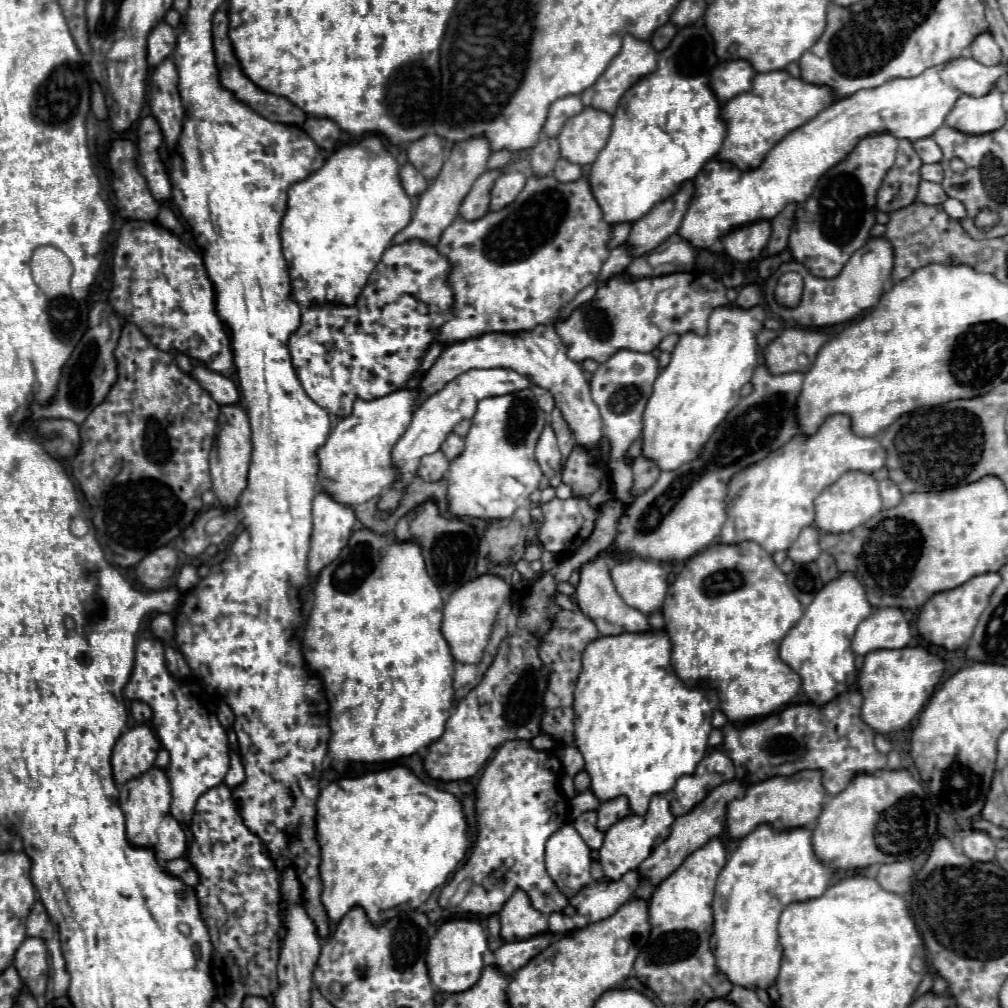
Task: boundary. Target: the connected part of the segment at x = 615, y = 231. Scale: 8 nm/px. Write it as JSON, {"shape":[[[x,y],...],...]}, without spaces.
{"shape":[[[618,224],[612,228],[612,240],[608,242],[608,248],[618,248],[628,240],[628,232],[630,232],[630,224]]]}

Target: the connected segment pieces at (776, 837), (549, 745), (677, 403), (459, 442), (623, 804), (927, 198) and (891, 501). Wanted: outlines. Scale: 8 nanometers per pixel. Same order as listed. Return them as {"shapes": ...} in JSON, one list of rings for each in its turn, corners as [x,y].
{"shapes":[[[[762,824],[740,840],[716,880],[712,902],[714,932],[710,948],[714,948],[716,968],[726,974],[728,982],[750,990],[768,990],[774,986],[782,956],[776,930],[782,912],[778,902],[780,906],[788,906],[796,900],[822,896],[824,888],[828,888],[830,874],[832,870],[816,860],[812,832],[806,828],[776,832],[768,824]]],[[[538,734],[536,738],[530,740],[530,744],[536,750],[552,750],[554,748],[554,740],[550,736],[546,736],[546,734]]],[[[736,306],[716,308],[708,320],[706,336],[696,336],[694,332],[680,336],[672,352],[670,364],[658,374],[654,382],[654,392],[644,410],[644,424],[640,436],[642,456],[648,456],[648,460],[656,460],[656,466],[660,470],[676,470],[680,468],[680,464],[690,464],[692,460],[696,460],[696,456],[700,456],[704,444],[708,444],[716,426],[738,404],[740,388],[750,382],[752,372],[758,366],[756,334],[762,330],[764,318],[766,312],[762,306],[754,306],[750,310],[740,310]]],[[[450,432],[450,434],[448,434],[448,438],[444,440],[444,444],[442,444],[442,448],[440,448],[440,450],[448,456],[448,460],[454,460],[454,458],[464,450],[464,440],[462,440],[458,434]]],[[[620,796],[620,798],[614,798],[610,802],[602,802],[600,808],[596,810],[596,814],[598,814],[596,828],[600,832],[606,832],[612,824],[616,824],[618,820],[622,820],[624,816],[630,814],[630,806],[628,806],[628,800],[624,796]]],[[[922,180],[920,182],[920,188],[918,188],[918,200],[924,202],[924,204],[942,204],[946,200],[946,192],[942,190],[940,184],[934,184],[934,182],[926,182]]],[[[882,480],[880,482],[880,496],[884,502],[884,508],[894,508],[898,506],[898,502],[906,496],[904,492],[898,490],[898,486],[892,480]]]]}

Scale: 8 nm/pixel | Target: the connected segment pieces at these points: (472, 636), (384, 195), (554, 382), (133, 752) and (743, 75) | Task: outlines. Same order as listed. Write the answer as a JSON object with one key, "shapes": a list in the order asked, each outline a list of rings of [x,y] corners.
{"shapes":[[[[480,576],[468,584],[460,586],[456,592],[452,592],[450,600],[444,606],[442,636],[446,638],[456,662],[478,664],[482,660],[482,652],[490,640],[496,612],[510,598],[510,592],[512,592],[510,586],[498,576]]],[[[368,136],[358,144],[338,148],[320,170],[288,190],[288,208],[282,218],[280,238],[284,258],[288,260],[292,300],[302,308],[312,308],[314,304],[356,304],[356,298],[366,286],[368,276],[380,262],[384,250],[390,246],[392,238],[408,226],[410,218],[412,202],[400,186],[398,162],[384,148],[380,136]]],[[[536,326],[528,332],[516,332],[516,334],[484,334],[474,340],[456,342],[452,346],[446,346],[444,352],[438,356],[438,360],[432,364],[432,368],[424,374],[424,378],[418,384],[418,404],[424,402],[428,396],[444,388],[450,380],[460,376],[466,370],[472,368],[510,368],[524,376],[528,376],[536,386],[552,392],[556,406],[560,408],[568,428],[572,428],[572,436],[576,446],[582,446],[588,450],[588,454],[594,460],[600,460],[600,440],[602,440],[602,420],[596,404],[590,398],[588,380],[582,372],[582,366],[576,364],[566,356],[566,346],[556,334],[556,328],[550,326]]],[[[136,726],[124,732],[112,750],[112,772],[116,784],[142,776],[154,766],[160,742],[150,726]]],[[[746,60],[722,62],[710,72],[710,88],[712,88],[714,96],[718,98],[718,102],[724,104],[730,98],[750,90],[754,74],[756,72],[752,70],[752,66]]]]}

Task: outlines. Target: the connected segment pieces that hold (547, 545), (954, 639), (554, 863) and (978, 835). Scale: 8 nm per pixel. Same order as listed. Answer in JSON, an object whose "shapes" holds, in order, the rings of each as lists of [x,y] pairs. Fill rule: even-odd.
{"shapes":[[[[570,496],[568,500],[554,498],[550,502],[540,502],[540,508],[544,514],[544,522],[538,528],[538,540],[542,542],[542,548],[554,554],[558,562],[572,556],[578,550],[578,546],[584,544],[584,540],[588,540],[592,528],[596,526],[596,516],[600,516],[600,508],[590,506],[590,500],[584,496]]],[[[988,572],[988,574],[974,576],[972,580],[964,582],[962,586],[958,586],[954,590],[940,592],[940,594],[932,596],[924,604],[924,608],[920,610],[920,616],[918,616],[918,622],[916,622],[918,634],[932,646],[940,646],[940,648],[946,648],[946,650],[962,648],[970,640],[974,626],[976,626],[980,614],[984,612],[984,608],[988,606],[990,594],[998,586],[998,582],[1000,582],[1000,576],[996,572]]],[[[564,824],[546,842],[546,870],[560,892],[572,898],[590,878],[590,848],[572,824]]],[[[974,830],[970,836],[962,838],[960,848],[968,858],[976,862],[990,862],[994,860],[994,854],[996,854],[994,840],[986,832],[980,832],[980,830]]]]}

